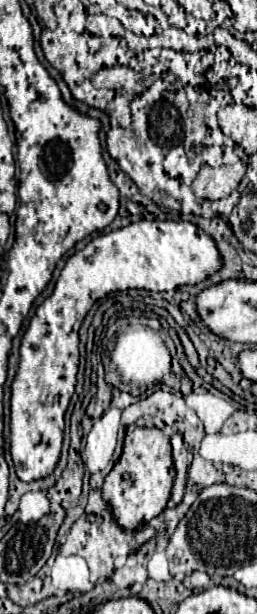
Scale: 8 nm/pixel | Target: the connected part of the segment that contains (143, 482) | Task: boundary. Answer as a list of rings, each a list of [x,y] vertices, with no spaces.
[[[128,427],[124,437],[124,449],[112,471],[106,475],[102,485],[102,497],[110,505],[116,521],[124,529],[140,529],[158,517],[168,499],[174,483],[172,469],[172,447],[170,439],[160,429]]]

